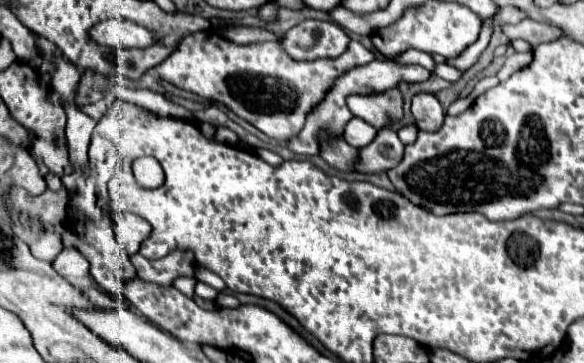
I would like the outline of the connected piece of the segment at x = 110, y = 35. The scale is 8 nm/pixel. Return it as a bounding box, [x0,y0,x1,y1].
[92,20,154,48]

